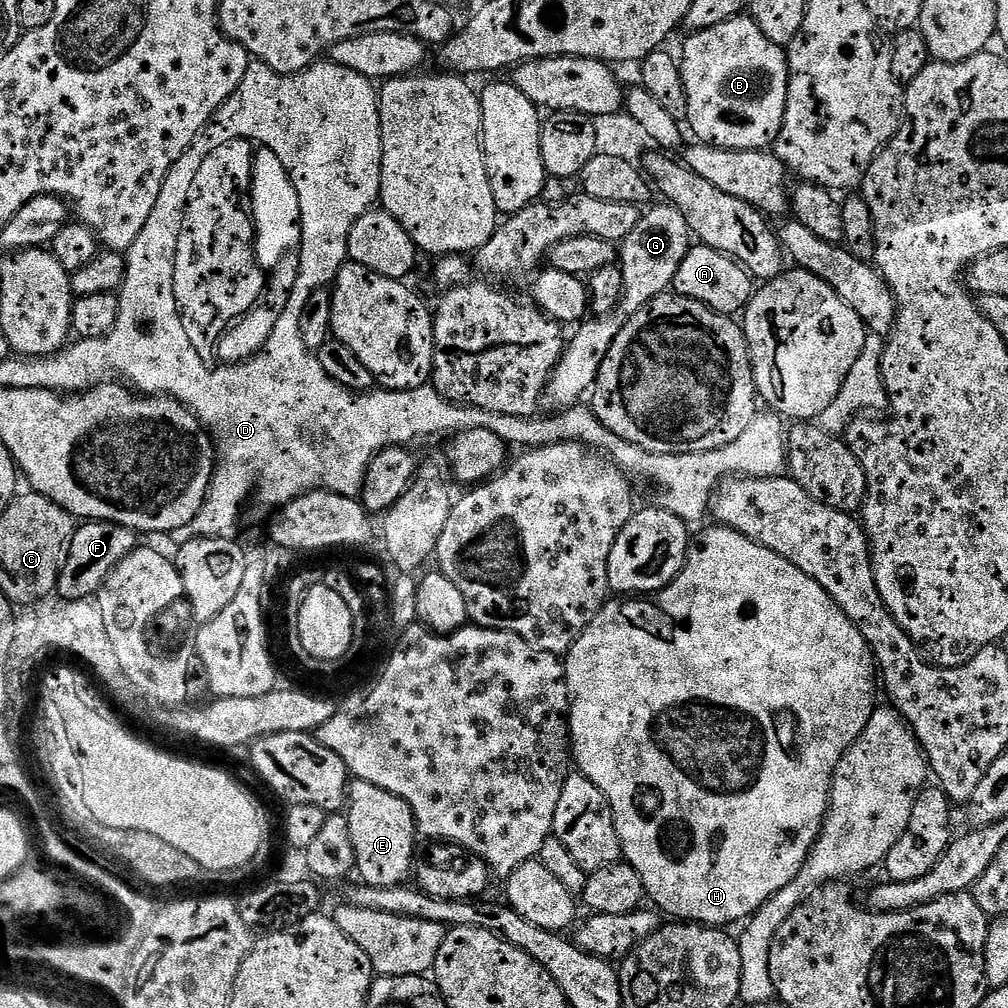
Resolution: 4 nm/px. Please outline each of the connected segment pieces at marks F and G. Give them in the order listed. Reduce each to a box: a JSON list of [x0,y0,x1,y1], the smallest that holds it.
[[55,520,138,600],[544,202,694,409]]

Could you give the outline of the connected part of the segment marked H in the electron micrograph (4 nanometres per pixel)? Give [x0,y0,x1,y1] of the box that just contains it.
[564,526,878,926]

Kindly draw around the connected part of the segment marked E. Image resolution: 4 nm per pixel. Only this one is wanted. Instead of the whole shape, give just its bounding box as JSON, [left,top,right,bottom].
[346,779,418,888]

